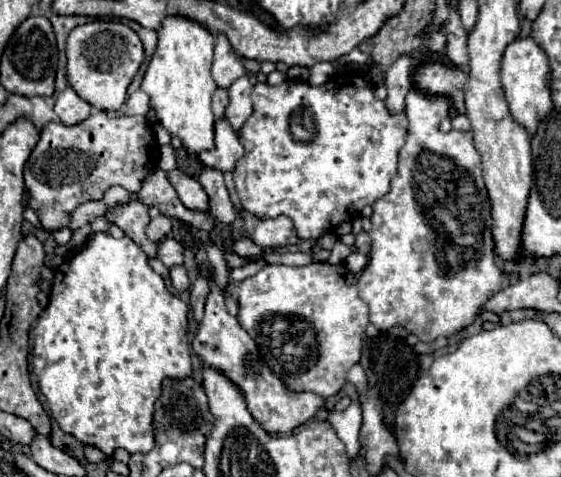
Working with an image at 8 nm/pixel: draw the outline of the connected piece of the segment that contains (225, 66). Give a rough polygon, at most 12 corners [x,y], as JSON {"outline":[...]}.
{"outline":[[218,35],[212,77],[228,89],[242,75],[228,39]]}

